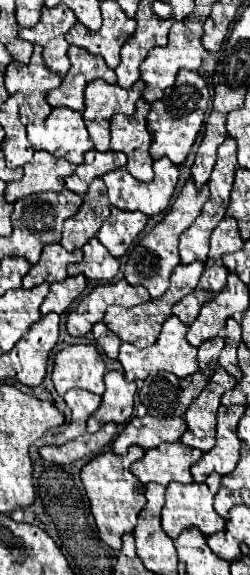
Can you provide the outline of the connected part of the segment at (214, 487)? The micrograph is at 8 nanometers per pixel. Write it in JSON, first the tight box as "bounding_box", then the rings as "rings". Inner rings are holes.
{"bounding_box":[162,474,226,538],"rings":[[[210,474],[210,478],[206,478],[206,482],[198,484],[178,484],[178,482],[170,482],[170,486],[166,488],[166,504],[162,508],[162,528],[170,538],[178,538],[180,532],[188,530],[188,528],[198,528],[204,536],[208,536],[210,532],[218,532],[222,530],[222,526],[226,524],[212,508],[212,500],[214,494],[220,488],[220,476],[218,474]]]}

